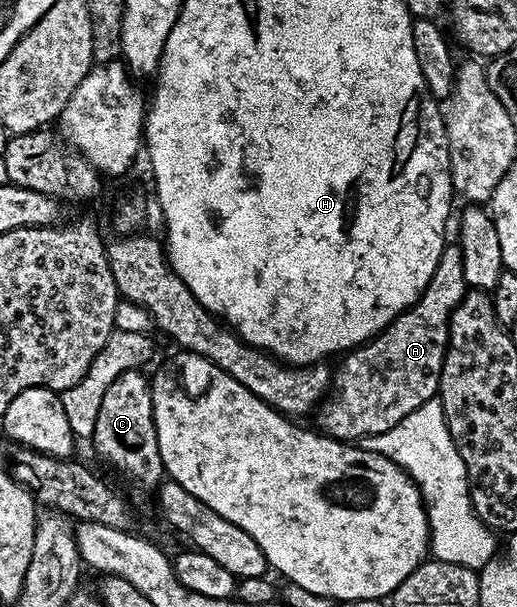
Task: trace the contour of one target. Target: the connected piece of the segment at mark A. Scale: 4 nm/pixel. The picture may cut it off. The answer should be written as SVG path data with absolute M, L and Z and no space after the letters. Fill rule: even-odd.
M446 244L425 294L383 332L344 354L341 370L331 377L332 392L316 410L316 428L337 441L359 443L364 437L391 431L411 411L434 400L441 387L441 368L449 347L449 320L466 292L461 250L456 244Z

